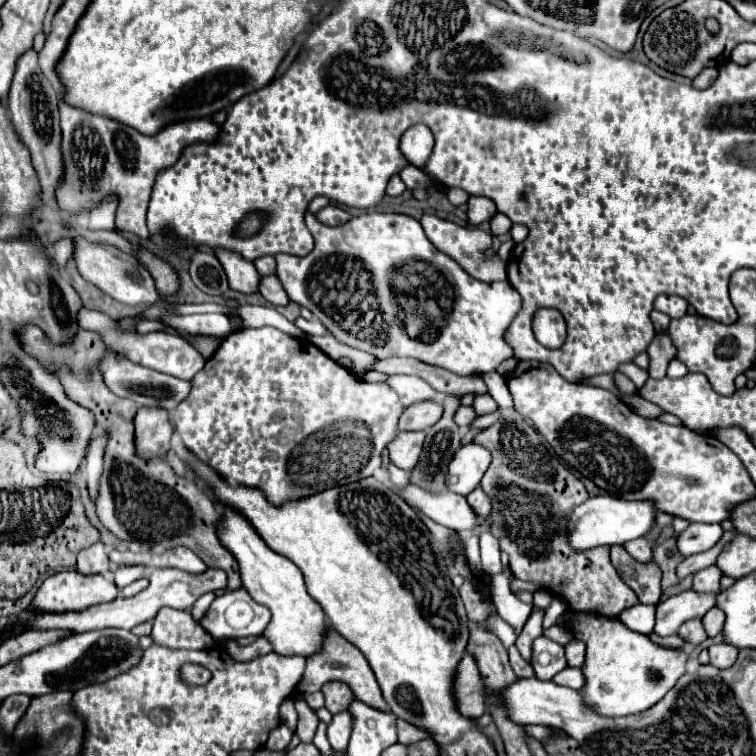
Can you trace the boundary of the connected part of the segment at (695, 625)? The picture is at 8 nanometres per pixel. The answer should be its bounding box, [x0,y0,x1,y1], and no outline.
[679,620,707,648]

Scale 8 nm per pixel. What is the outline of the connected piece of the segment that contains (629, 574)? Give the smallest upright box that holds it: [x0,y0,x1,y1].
[611,546,661,604]

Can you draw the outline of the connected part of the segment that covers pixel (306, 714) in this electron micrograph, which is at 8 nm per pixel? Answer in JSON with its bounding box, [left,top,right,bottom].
[295,700,319,742]

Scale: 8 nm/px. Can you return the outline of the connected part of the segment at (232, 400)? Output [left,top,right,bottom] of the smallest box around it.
[175,326,405,504]

